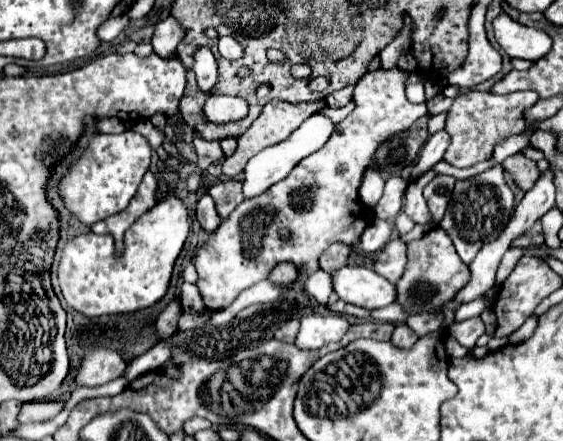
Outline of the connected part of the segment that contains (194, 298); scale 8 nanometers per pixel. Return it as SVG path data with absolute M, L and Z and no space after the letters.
M183 282L181 290L181 306L183 312L194 314L205 309L201 294L195 284Z

